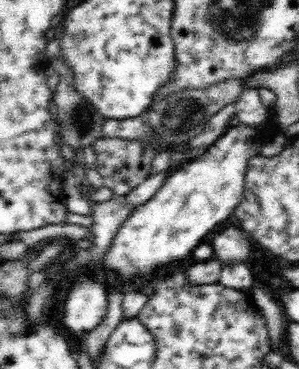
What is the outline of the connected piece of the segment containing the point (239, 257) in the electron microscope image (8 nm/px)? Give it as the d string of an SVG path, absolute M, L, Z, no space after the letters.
M237 226L224 228L223 231L216 233L211 243L214 258L222 262L222 267L231 263L243 263L251 249L247 233Z

